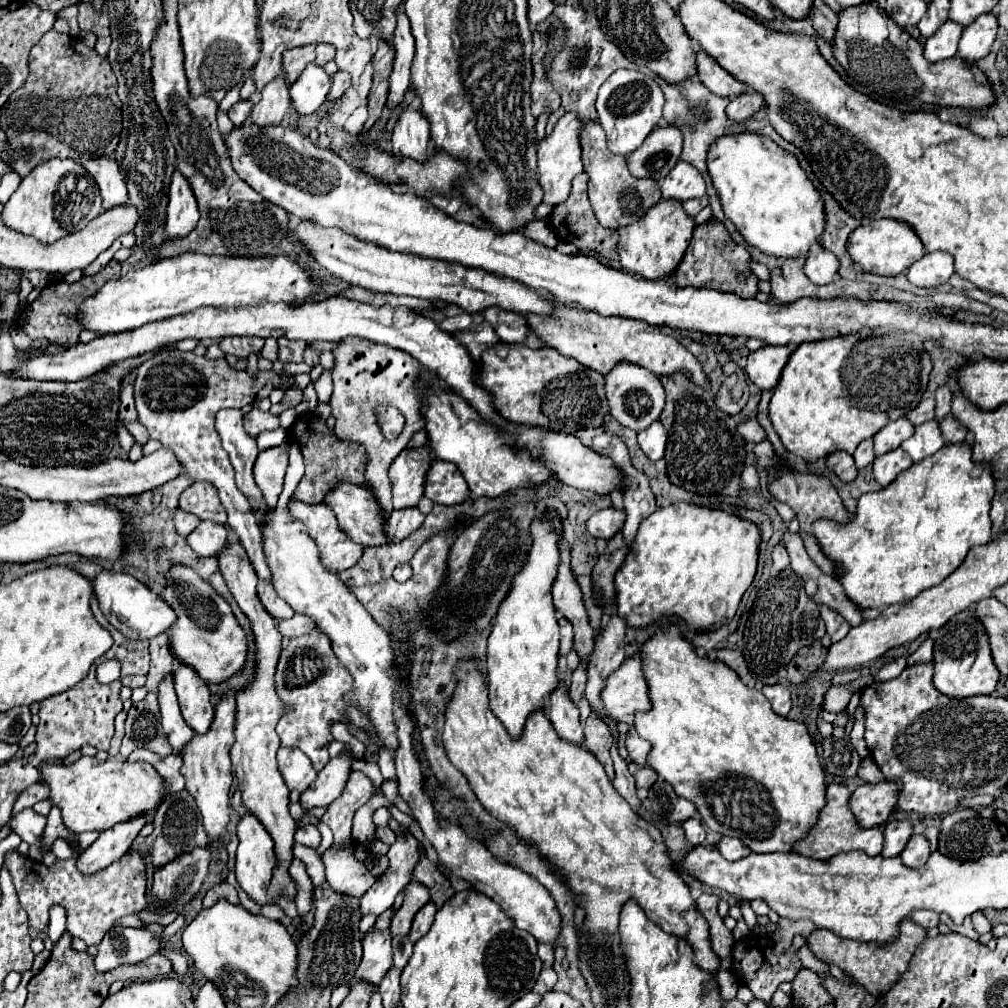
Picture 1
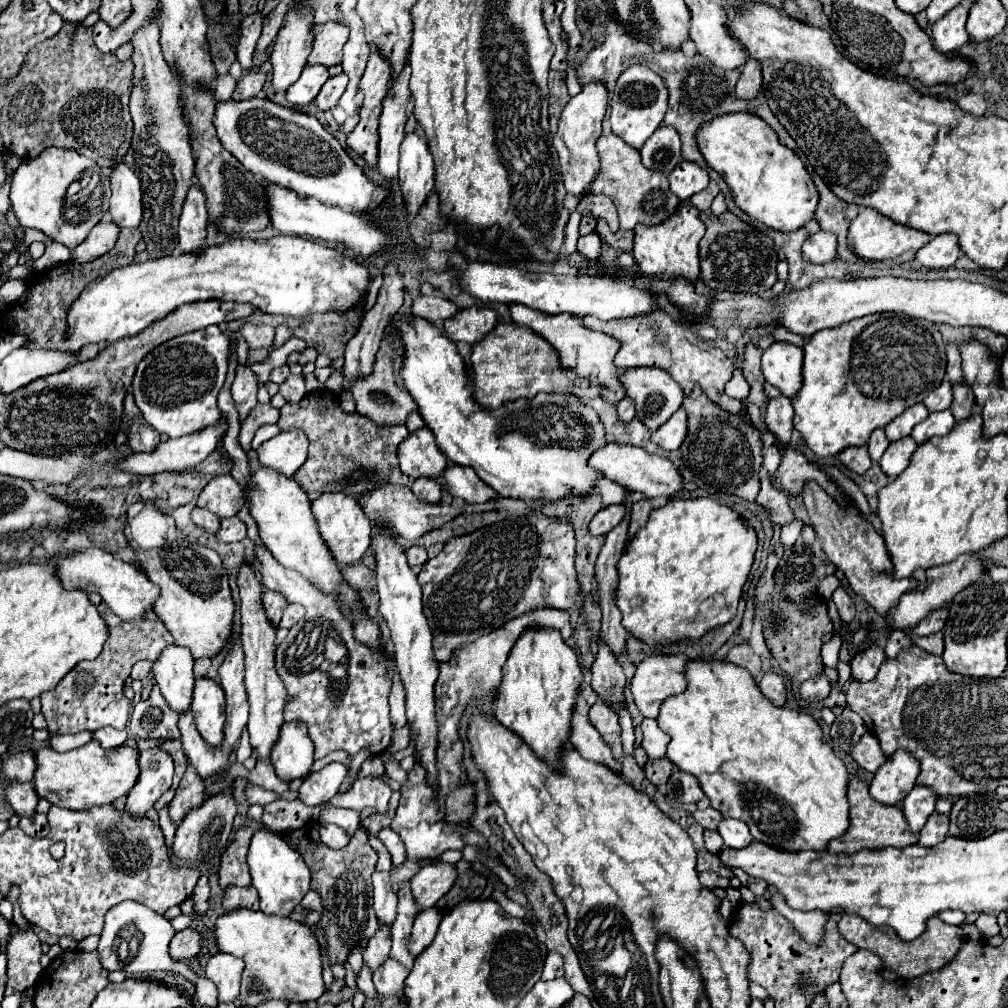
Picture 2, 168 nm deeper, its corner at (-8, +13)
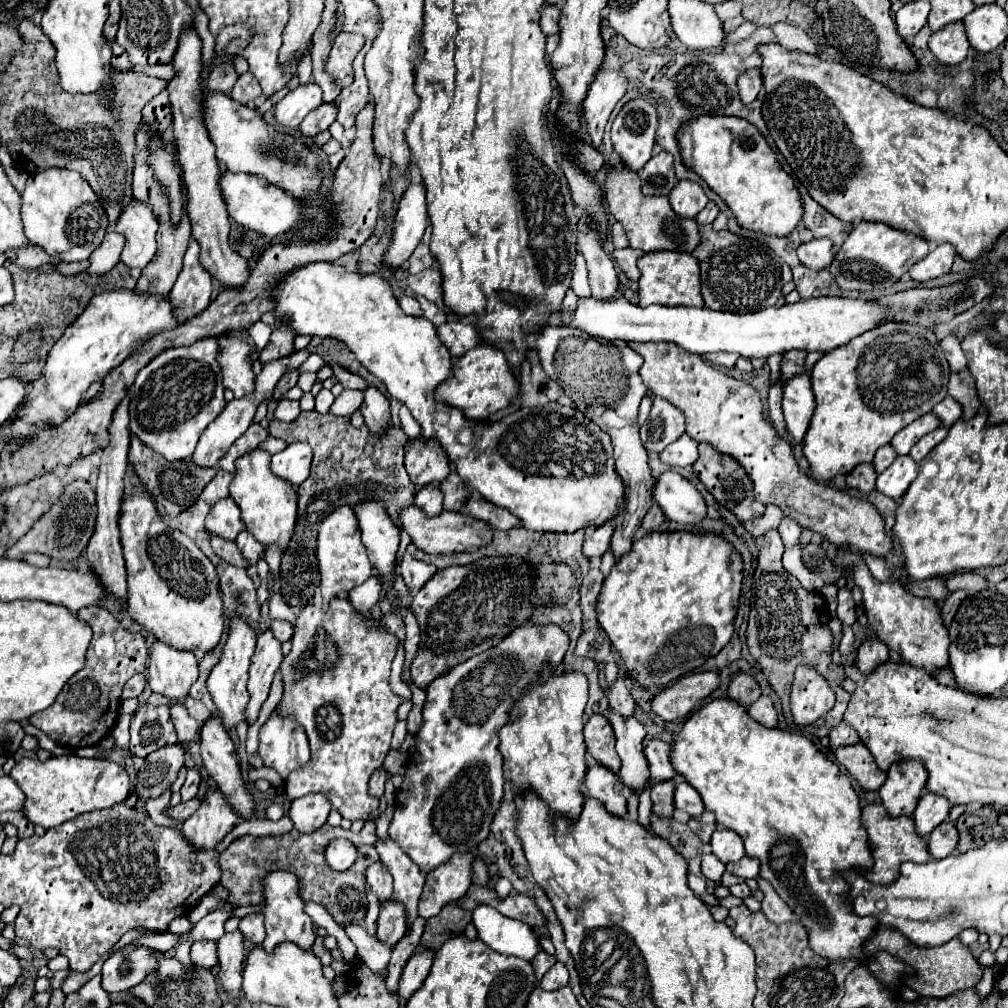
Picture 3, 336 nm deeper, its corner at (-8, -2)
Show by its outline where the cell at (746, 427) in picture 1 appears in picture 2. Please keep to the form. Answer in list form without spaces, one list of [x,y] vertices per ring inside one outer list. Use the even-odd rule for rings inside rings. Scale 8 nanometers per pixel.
[[[780,394],[780,396],[768,400],[764,422],[766,422],[768,430],[772,430],[778,436],[778,442],[782,442],[784,446],[790,444],[792,416],[794,416],[794,408],[786,396]]]

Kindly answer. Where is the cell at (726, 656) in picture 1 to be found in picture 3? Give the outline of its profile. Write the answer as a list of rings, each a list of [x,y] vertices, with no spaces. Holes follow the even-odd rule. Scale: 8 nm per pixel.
[[[738,673],[732,677],[732,681],[728,685],[728,695],[748,707],[750,703],[754,703],[760,697],[760,685],[752,675]]]

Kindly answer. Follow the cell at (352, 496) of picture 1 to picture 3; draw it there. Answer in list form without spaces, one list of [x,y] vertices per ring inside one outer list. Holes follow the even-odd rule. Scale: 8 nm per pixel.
[[[410,505],[406,509],[400,511],[400,529],[404,533],[410,535],[412,543],[424,551],[424,553],[458,553],[458,551],[470,551],[476,547],[482,547],[486,543],[490,543],[492,539],[492,529],[478,519],[466,515],[466,513],[458,513],[458,511],[442,511],[436,517],[426,517],[426,513],[422,513],[416,505]],[[480,529],[480,531],[478,531]],[[478,533],[480,533],[480,541],[478,541]]]

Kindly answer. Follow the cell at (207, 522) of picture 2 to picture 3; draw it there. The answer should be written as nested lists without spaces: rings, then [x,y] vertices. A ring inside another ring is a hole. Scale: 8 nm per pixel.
[[[210,535],[210,545],[212,545],[214,553],[216,553],[220,559],[224,559],[224,561],[236,565],[236,567],[248,567],[248,563],[242,559],[242,555],[240,555],[240,551],[238,551],[238,547],[236,547],[234,541],[222,539],[222,537],[218,537],[218,535]]]

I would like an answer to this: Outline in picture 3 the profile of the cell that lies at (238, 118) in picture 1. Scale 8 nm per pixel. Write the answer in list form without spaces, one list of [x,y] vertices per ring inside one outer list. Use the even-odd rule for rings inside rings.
[[[250,71],[242,73],[230,91],[230,99],[238,101],[242,105],[252,105],[260,95],[262,95],[262,87],[254,79],[254,75],[250,75]]]

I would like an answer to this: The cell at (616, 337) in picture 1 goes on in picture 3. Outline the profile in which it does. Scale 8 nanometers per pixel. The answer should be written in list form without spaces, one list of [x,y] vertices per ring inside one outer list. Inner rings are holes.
[[[628,343],[644,357],[640,377],[648,389],[668,399],[686,417],[686,433],[698,443],[706,441],[722,453],[734,455],[754,483],[754,495],[764,505],[776,505],[800,527],[824,535],[834,545],[846,545],[854,551],[884,557],[892,551],[892,541],[884,533],[884,519],[868,501],[854,499],[848,493],[812,481],[800,471],[788,439],[782,439],[774,427],[762,419],[762,401],[758,391],[708,365],[702,357],[682,351],[674,343]]]

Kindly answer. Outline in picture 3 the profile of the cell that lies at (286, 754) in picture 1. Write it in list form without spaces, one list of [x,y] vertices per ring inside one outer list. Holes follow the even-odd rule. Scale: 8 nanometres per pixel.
[[[272,713],[260,729],[260,759],[266,767],[274,769],[286,779],[298,767],[304,767],[310,759],[308,737],[302,725],[292,719],[282,719]]]

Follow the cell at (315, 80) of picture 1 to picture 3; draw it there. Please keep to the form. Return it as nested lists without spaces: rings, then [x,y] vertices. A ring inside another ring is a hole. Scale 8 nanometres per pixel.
[[[306,83],[294,87],[280,103],[276,103],[274,117],[284,127],[298,127],[302,119],[322,105],[322,89],[318,83]]]

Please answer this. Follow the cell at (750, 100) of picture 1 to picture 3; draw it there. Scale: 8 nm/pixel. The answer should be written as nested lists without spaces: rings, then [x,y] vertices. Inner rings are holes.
[[[748,69],[738,77],[738,89],[742,103],[752,103],[762,89],[762,75],[760,69]]]

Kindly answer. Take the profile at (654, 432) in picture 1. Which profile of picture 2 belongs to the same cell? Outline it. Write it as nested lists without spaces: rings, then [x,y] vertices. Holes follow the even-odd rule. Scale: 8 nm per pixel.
[[[680,408],[662,428],[652,432],[652,440],[664,450],[678,450],[682,446],[682,440],[686,438],[686,422],[686,412],[684,408]]]

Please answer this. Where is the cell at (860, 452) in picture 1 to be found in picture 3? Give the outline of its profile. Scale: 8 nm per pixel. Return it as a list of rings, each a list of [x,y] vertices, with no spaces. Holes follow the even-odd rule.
[[[884,445],[884,447],[880,447],[880,449],[876,451],[876,455],[874,455],[874,461],[872,461],[876,473],[882,473],[894,459],[896,459],[896,453],[894,453],[892,445]]]

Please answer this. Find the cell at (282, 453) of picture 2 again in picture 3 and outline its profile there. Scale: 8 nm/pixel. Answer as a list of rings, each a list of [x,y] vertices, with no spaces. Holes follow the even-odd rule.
[[[292,443],[272,457],[272,473],[298,487],[310,475],[312,451],[308,443]]]

